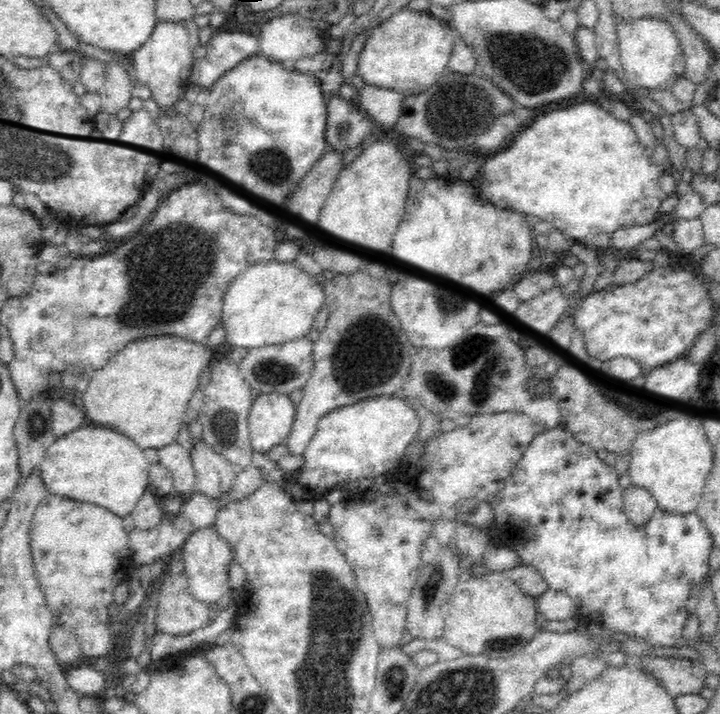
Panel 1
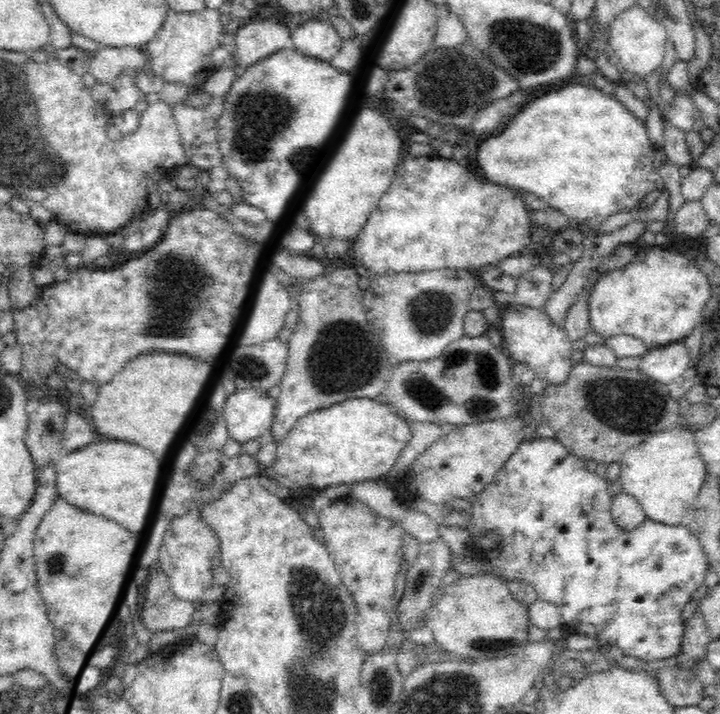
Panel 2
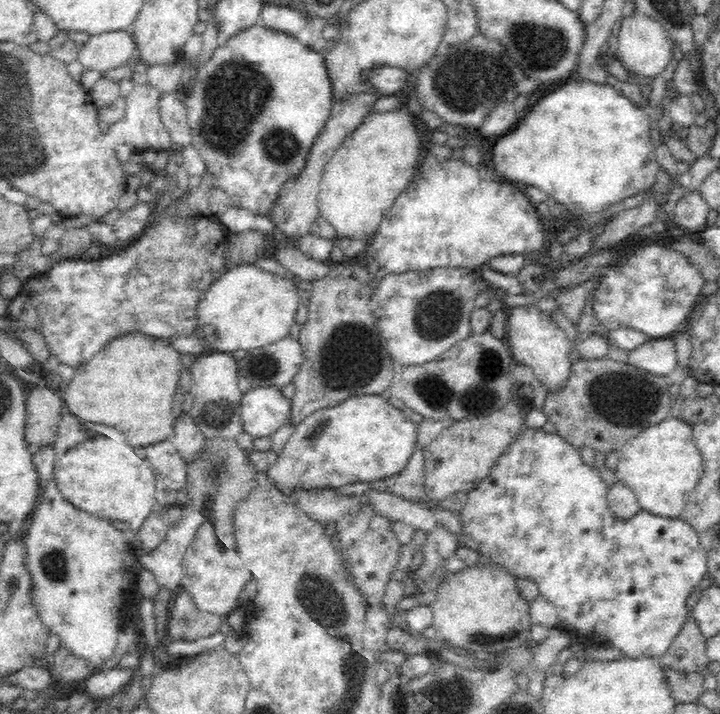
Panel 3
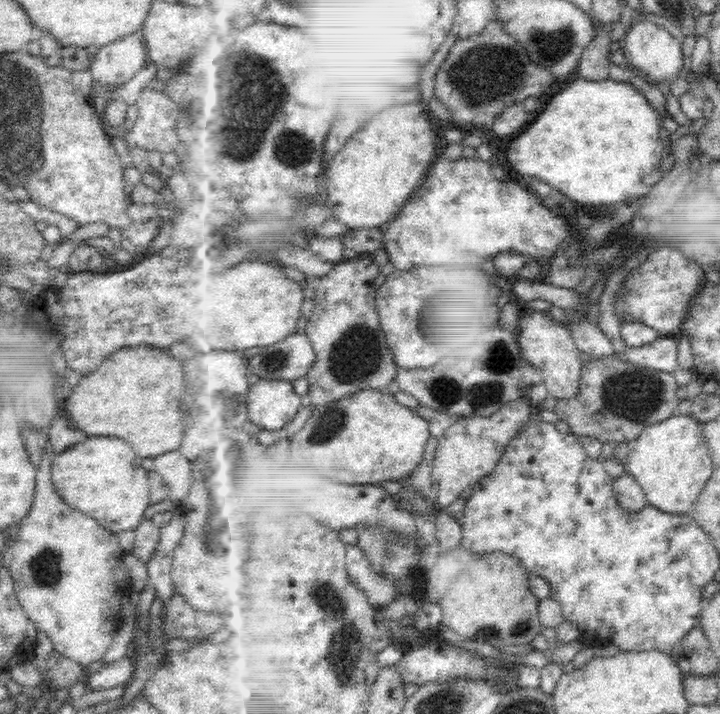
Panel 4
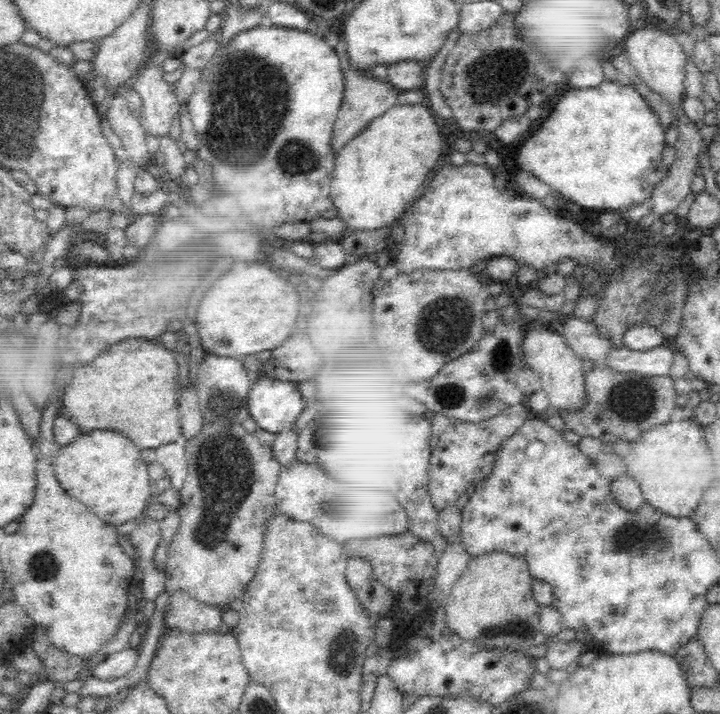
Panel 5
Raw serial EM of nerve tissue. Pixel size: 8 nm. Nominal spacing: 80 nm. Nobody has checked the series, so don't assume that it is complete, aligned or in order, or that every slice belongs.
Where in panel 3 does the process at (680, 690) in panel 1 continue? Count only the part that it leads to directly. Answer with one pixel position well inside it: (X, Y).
(686, 689)

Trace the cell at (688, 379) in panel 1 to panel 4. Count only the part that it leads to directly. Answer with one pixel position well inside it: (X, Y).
(661, 355)

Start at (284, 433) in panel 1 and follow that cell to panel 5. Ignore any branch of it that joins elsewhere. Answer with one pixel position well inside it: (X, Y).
(276, 404)

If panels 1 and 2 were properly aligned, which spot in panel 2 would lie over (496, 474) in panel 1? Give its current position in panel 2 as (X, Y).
(484, 485)

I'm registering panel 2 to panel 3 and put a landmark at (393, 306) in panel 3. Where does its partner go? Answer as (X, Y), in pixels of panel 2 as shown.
(384, 304)

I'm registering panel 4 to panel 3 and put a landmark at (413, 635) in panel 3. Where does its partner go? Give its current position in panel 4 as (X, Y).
(421, 634)

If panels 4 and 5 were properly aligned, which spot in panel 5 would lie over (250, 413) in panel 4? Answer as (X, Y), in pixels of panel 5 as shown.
(251, 420)

